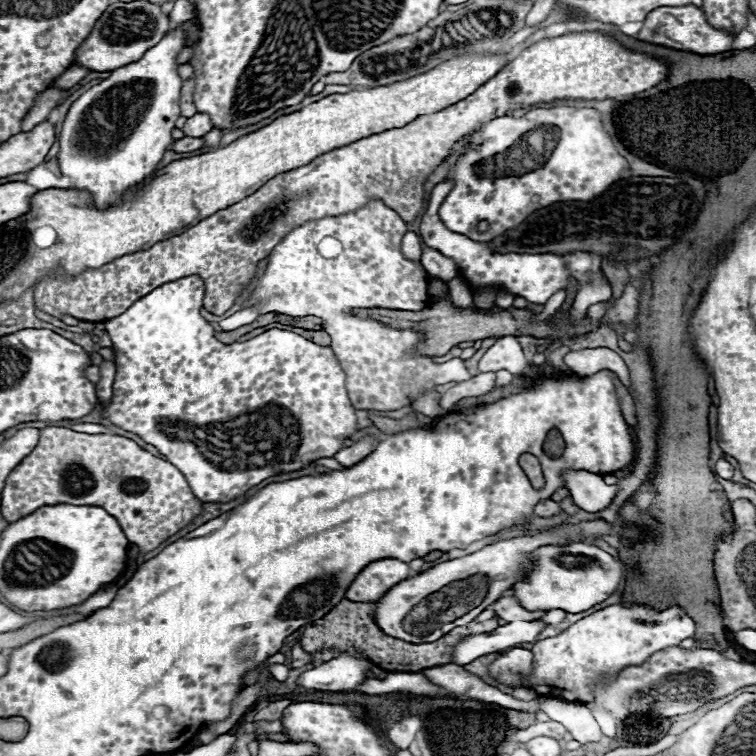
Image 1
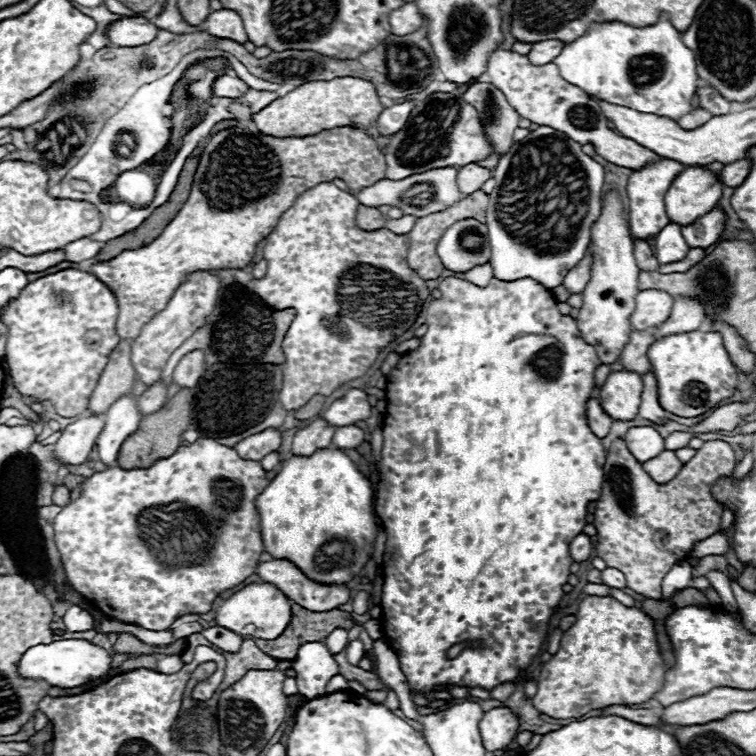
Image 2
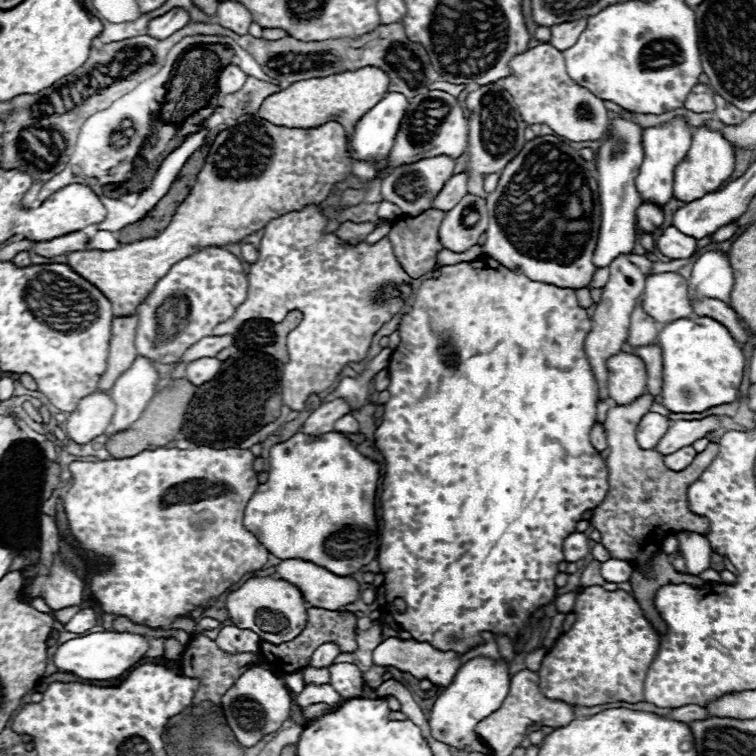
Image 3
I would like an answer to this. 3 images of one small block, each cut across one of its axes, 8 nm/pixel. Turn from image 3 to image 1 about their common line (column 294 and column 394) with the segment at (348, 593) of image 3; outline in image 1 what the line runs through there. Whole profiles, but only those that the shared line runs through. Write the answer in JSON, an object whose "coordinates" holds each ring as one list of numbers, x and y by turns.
{"coordinates":[[392,558,376,560,352,582,346,598,356,602,378,602,392,586,396,586,400,580,406,580,408,576,410,568,406,562]]}

